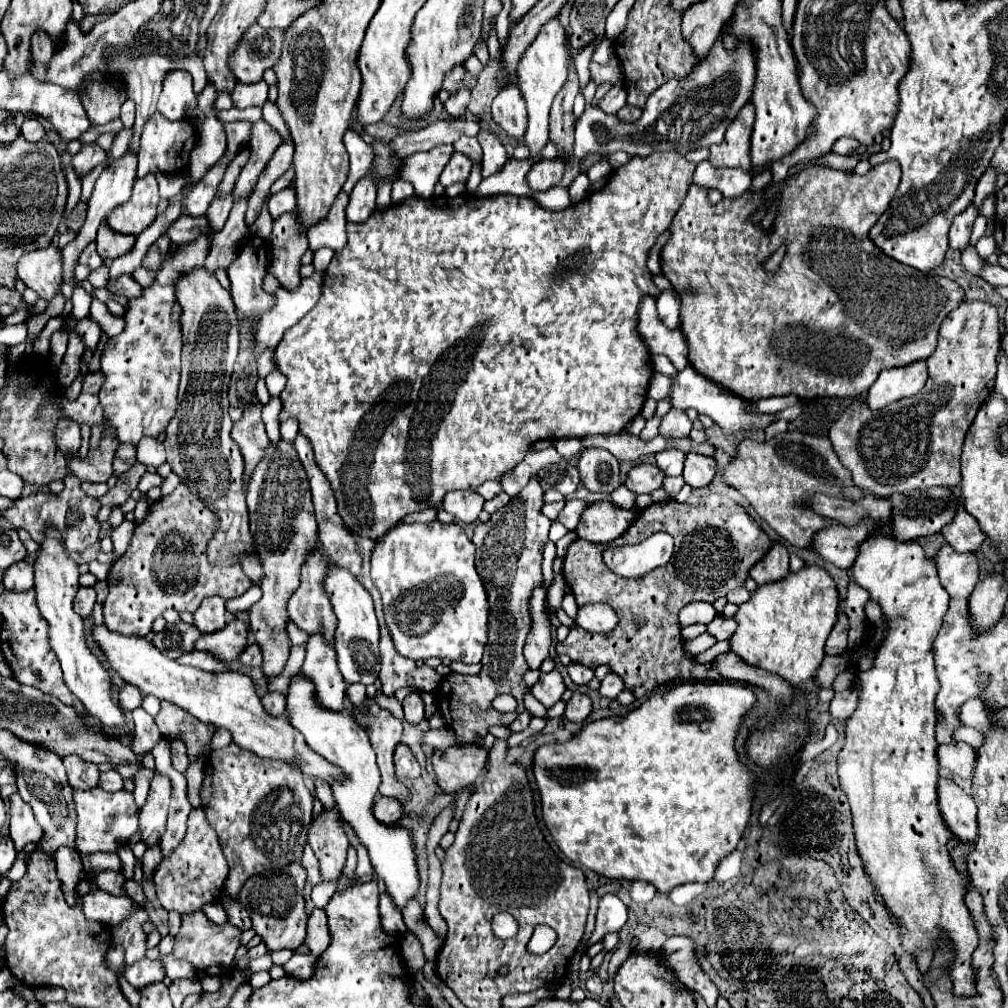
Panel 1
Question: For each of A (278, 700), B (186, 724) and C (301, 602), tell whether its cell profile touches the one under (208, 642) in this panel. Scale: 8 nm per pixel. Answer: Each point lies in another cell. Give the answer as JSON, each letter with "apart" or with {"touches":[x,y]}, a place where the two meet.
{"A":"apart","B":"apart","C":"apart"}

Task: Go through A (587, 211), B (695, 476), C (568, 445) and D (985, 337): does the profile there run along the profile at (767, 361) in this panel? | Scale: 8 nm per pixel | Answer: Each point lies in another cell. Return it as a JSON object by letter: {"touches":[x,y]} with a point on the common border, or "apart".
{"A":{"touches":[680,207]},"B":"apart","C":"apart","D":{"touches":[940,327]}}

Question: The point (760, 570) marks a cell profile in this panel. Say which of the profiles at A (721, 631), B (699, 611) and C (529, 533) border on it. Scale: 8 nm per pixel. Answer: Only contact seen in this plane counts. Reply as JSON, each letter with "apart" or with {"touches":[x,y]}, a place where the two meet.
{"A":"apart","B":"apart","C":"apart"}

